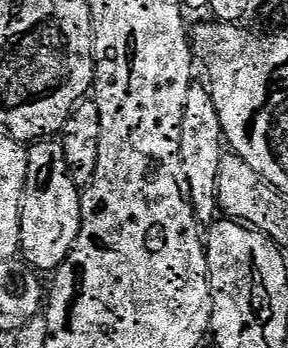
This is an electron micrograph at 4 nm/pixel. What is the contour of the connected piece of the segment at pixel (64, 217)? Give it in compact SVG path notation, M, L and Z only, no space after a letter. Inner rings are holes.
M43 140L27 149L28 172L21 202L21 244L23 261L41 273L51 273L64 262L82 227L80 188L68 172L67 160L59 141Z

